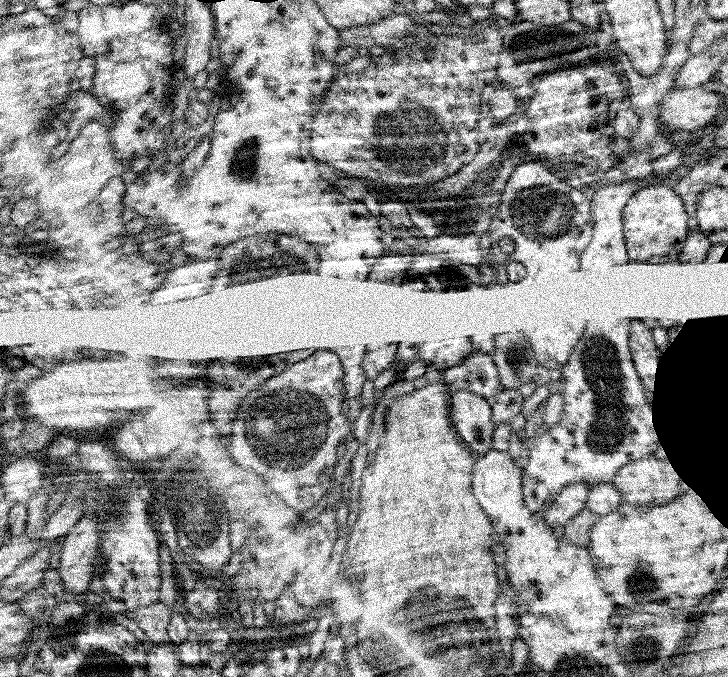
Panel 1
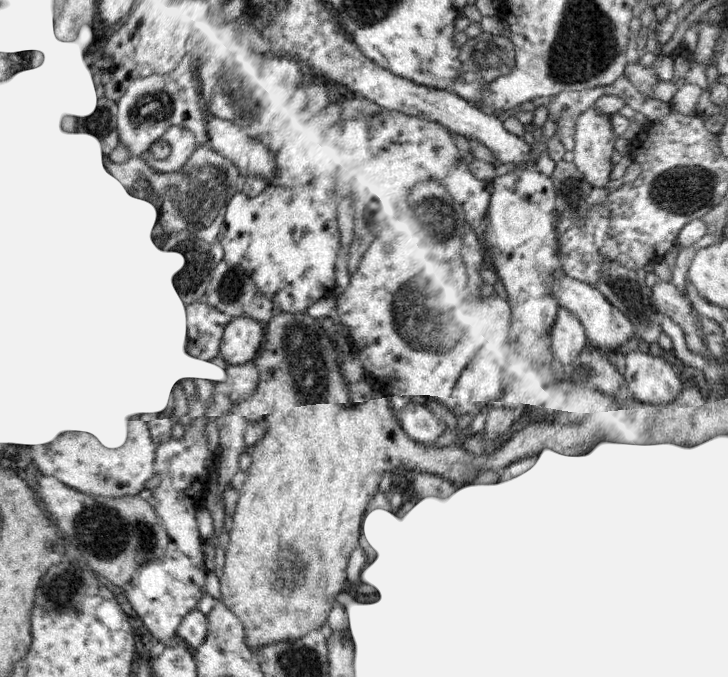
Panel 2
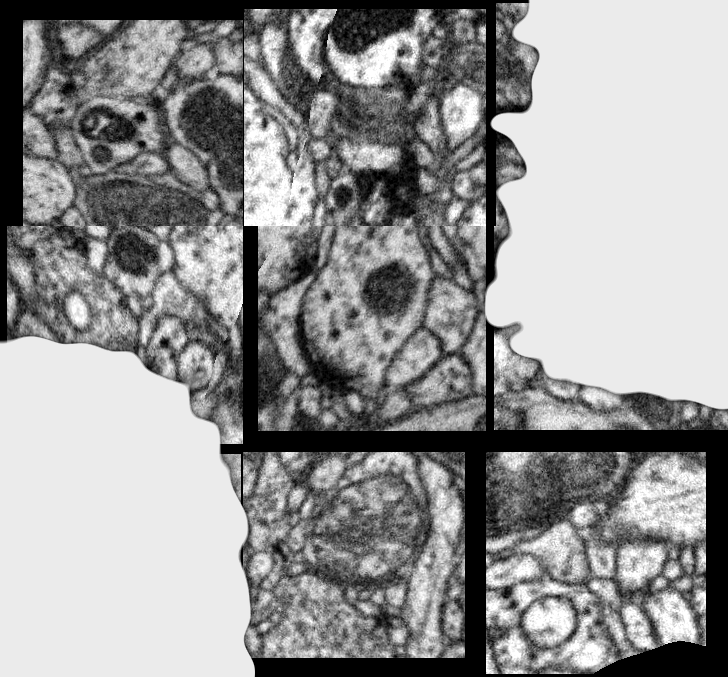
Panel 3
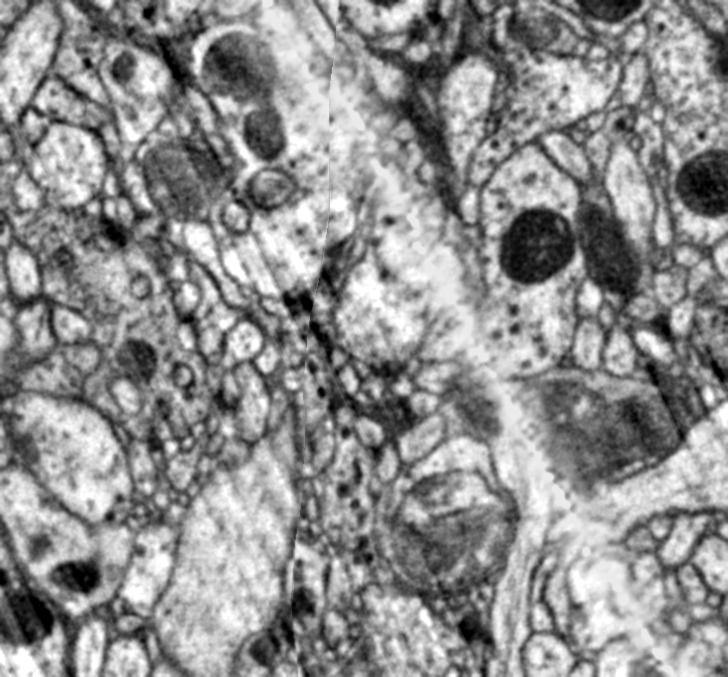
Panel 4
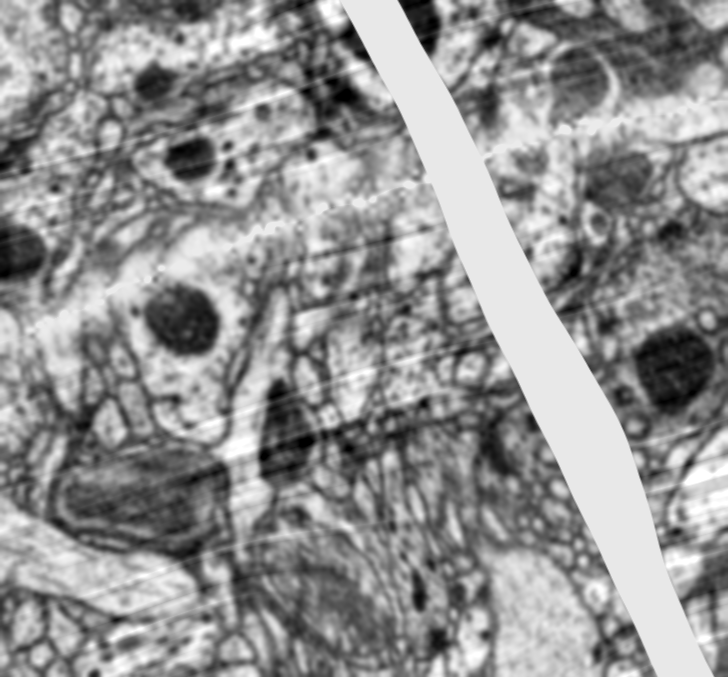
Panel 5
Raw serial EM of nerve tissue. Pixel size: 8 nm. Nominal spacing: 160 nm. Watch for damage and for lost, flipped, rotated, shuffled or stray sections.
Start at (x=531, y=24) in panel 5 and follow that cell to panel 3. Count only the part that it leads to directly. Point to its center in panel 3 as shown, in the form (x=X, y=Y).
(x=232, y=59)

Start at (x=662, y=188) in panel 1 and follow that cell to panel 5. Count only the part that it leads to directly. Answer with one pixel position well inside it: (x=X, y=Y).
(x=712, y=176)

